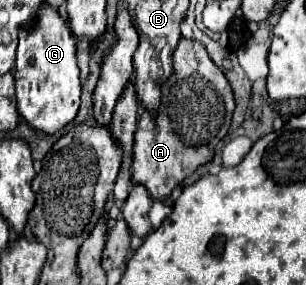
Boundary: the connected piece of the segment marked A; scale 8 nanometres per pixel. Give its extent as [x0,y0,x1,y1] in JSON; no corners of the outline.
[123,37,235,239]

